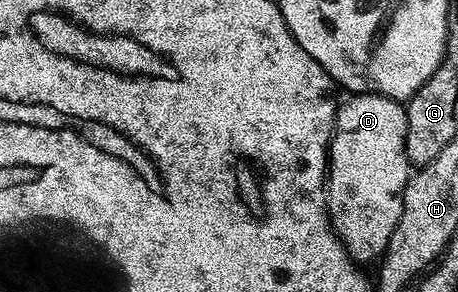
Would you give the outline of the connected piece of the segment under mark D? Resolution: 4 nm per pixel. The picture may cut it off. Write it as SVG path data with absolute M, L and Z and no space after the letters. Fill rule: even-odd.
M357 93L338 106L333 137L329 141L327 206L333 232L354 264L376 264L385 254L391 233L395 233L395 225L399 225L399 217L403 213L403 193L411 174L406 145L407 113L398 100L389 99L385 95Z

